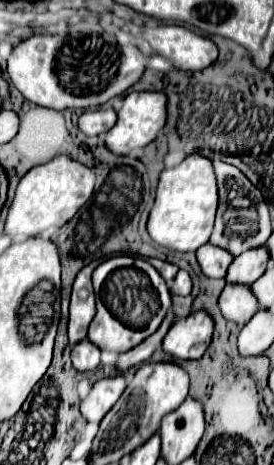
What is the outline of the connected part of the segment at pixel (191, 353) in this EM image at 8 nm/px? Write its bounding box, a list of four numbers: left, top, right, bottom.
[164,310,214,358]

